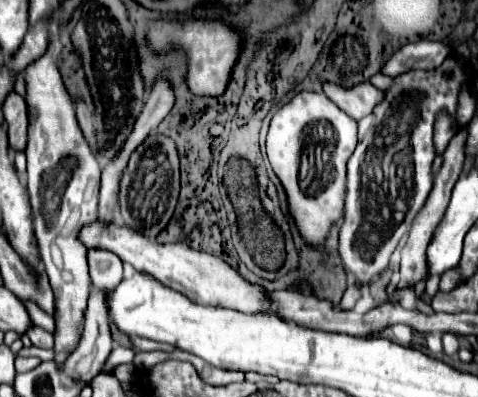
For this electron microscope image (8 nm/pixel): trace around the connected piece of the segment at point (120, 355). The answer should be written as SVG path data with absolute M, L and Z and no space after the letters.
M113 347L113 351L111 351L111 355L107 357L105 367L103 367L101 373L113 373L117 365L121 365L121 363L131 363L133 357L135 357L135 351L133 351L133 349L127 349L127 347Z

